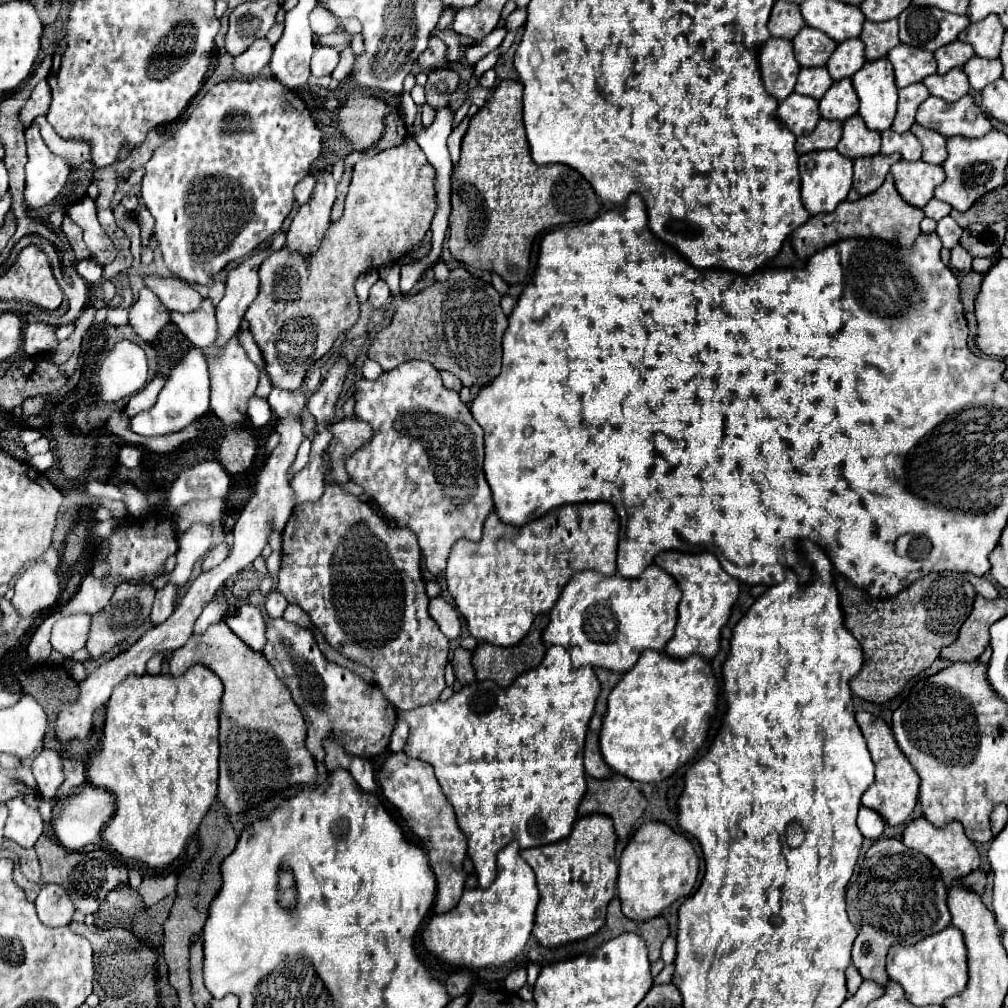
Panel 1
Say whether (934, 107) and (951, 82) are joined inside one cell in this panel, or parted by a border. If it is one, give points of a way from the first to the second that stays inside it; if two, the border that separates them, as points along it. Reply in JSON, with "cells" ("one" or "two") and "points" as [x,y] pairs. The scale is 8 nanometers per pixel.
{"cells":"two","points":[[930,95],[938,96],[947,102],[956,102],[969,93]]}

